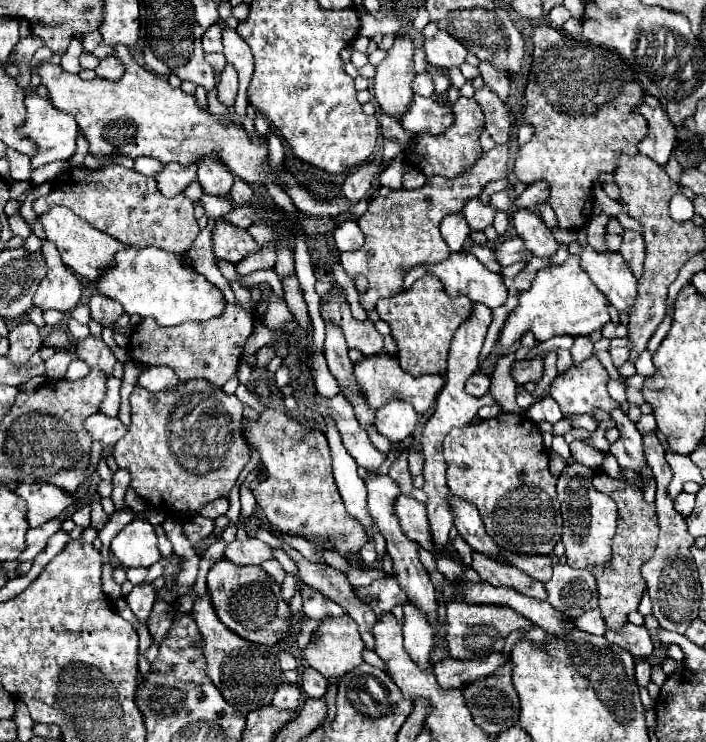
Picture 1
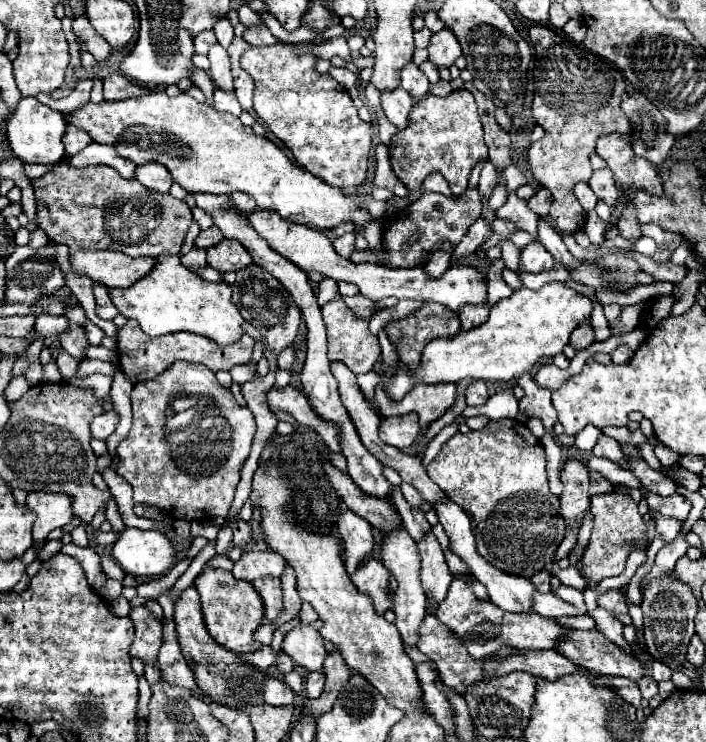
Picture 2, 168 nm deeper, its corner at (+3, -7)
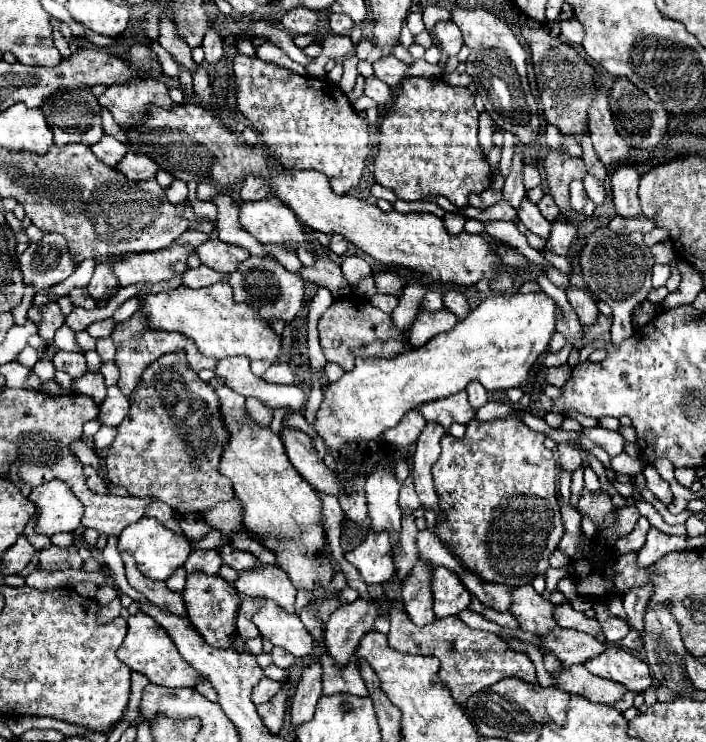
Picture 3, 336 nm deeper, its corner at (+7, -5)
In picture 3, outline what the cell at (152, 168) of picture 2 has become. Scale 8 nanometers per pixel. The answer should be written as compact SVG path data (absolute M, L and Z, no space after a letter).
M126 153L124 161L118 163L116 169L122 171L130 181L156 179L156 173L160 171L160 167L148 155L136 155L136 153Z

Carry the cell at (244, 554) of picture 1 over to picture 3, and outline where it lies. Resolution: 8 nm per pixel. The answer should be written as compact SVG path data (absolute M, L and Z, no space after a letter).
M258 561L256 567L238 571L234 587L242 597L262 595L266 599L276 601L286 611L294 613L296 587L290 583L290 577L276 565L264 565Z

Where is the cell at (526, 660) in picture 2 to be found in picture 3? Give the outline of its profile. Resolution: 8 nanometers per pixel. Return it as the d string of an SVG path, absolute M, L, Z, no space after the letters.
M584 665L562 667L560 671L552 673L552 679L554 679L554 687L574 695L582 695L594 703L614 705L622 701L626 693L626 687L604 677L594 677Z

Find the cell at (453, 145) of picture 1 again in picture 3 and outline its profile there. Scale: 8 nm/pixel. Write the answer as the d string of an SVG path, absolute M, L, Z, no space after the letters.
M410 77L398 89L398 99L390 111L384 109L380 123L380 147L374 159L374 177L380 185L394 189L402 201L418 201L430 193L448 197L456 207L468 205L470 193L482 193L492 181L492 171L478 145L478 111L474 107L474 95L466 87L452 87L442 79Z

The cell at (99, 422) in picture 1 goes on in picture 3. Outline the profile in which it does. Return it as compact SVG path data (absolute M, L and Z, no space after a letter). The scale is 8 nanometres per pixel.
M112 385L112 387L108 387L108 395L106 395L104 403L100 405L98 421L102 425L116 427L126 417L128 407L130 407L130 399L126 395L122 395L116 385Z

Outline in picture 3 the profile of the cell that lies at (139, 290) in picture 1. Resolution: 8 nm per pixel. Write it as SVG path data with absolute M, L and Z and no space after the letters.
M214 283L200 289L180 285L176 289L160 293L142 291L140 295L136 295L136 299L140 301L138 313L142 313L150 329L184 333L194 339L196 347L206 357L224 359L234 355L246 355L250 359L268 359L270 363L276 363L278 355L282 353L282 337L278 337L270 325L262 323L258 319L258 313L246 303L236 303L232 299L228 283Z

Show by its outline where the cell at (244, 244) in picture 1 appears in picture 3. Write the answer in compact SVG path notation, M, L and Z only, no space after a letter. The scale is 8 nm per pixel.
M208 239L204 241L198 249L196 249L200 261L208 267L212 267L214 271L220 271L220 273L230 273L234 271L234 267L238 263L242 263L244 259L248 259L248 253L238 247L238 245L230 245L230 243L224 243L220 239Z

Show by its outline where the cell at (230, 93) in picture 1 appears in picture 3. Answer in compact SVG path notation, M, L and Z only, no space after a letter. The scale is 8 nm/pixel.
M210 27L210 29L206 31L202 49L204 49L204 53L206 53L206 61L208 61L208 63L214 65L214 63L218 63L218 61L222 59L222 55L224 55L224 47L222 47L220 33L218 33L214 27Z

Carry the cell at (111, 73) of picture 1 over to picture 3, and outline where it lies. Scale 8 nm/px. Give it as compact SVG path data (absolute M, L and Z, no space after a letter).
M156 77L138 79L138 83L110 85L98 97L98 103L104 105L114 115L120 127L134 127L134 123L140 123L150 103L160 107L174 105L168 95L166 83L162 83Z

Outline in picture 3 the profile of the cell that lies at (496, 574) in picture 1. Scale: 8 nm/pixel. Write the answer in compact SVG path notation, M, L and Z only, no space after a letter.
M560 603L556 605L554 609L554 619L560 627L570 627L570 629L578 629L578 631L584 631L584 633L590 633L590 635L598 635L602 633L602 627L596 619L588 619L584 613L578 613L570 607L570 603Z

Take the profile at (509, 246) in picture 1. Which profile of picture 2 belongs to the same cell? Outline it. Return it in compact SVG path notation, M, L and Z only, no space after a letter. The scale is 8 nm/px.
M538 241L526 245L526 249L522 251L522 269L528 273L548 271L554 267L554 263L554 257L550 257L550 253L546 253L546 249Z

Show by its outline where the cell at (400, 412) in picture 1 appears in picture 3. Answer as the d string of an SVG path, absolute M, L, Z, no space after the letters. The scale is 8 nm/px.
M408 411L402 417L402 421L398 423L398 427L392 427L392 429L384 431L384 439L392 447L408 447L418 439L424 425L426 425L426 421L422 419L422 415L418 411Z

